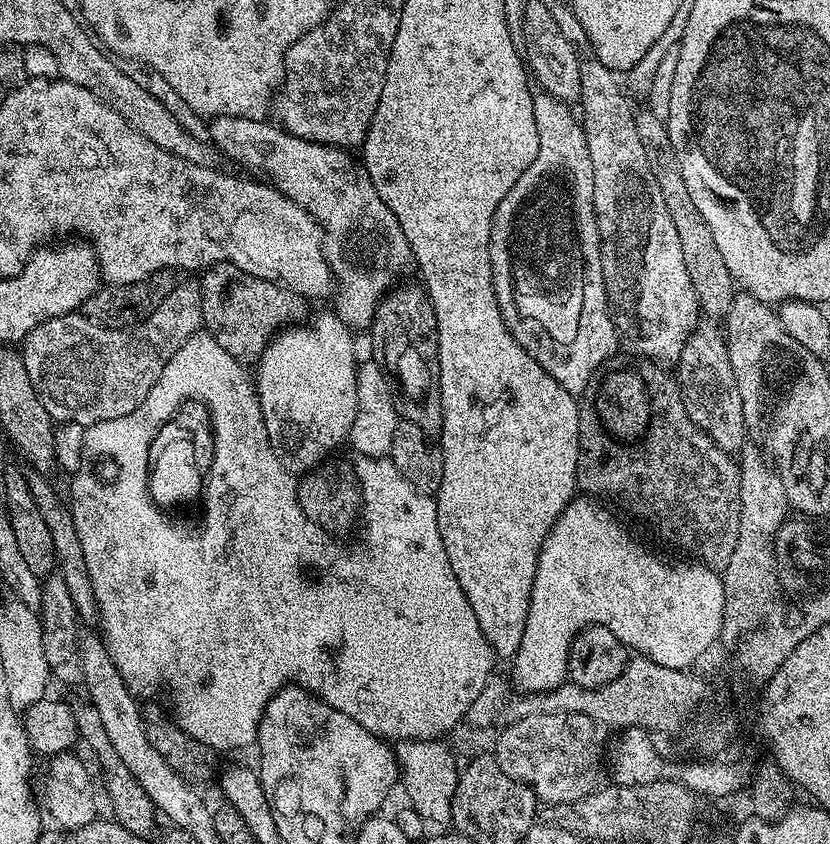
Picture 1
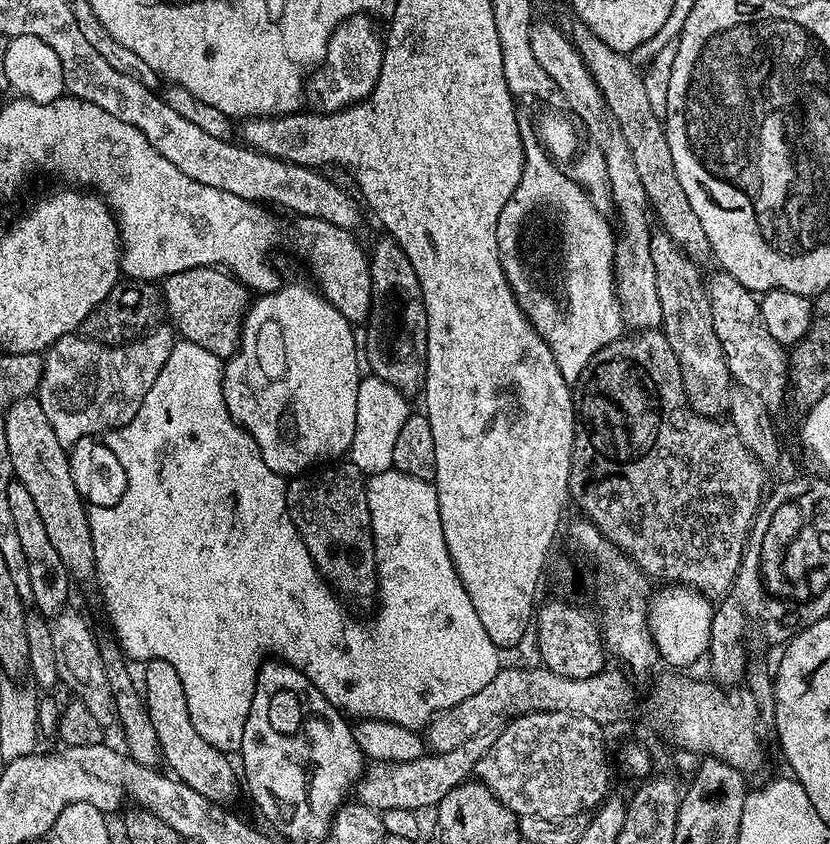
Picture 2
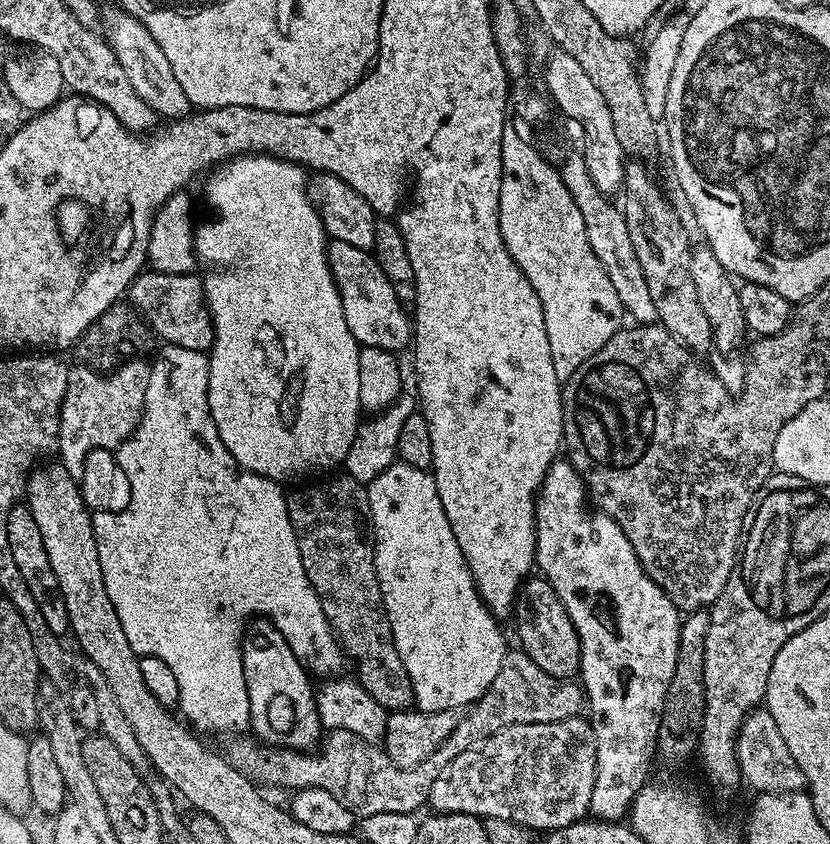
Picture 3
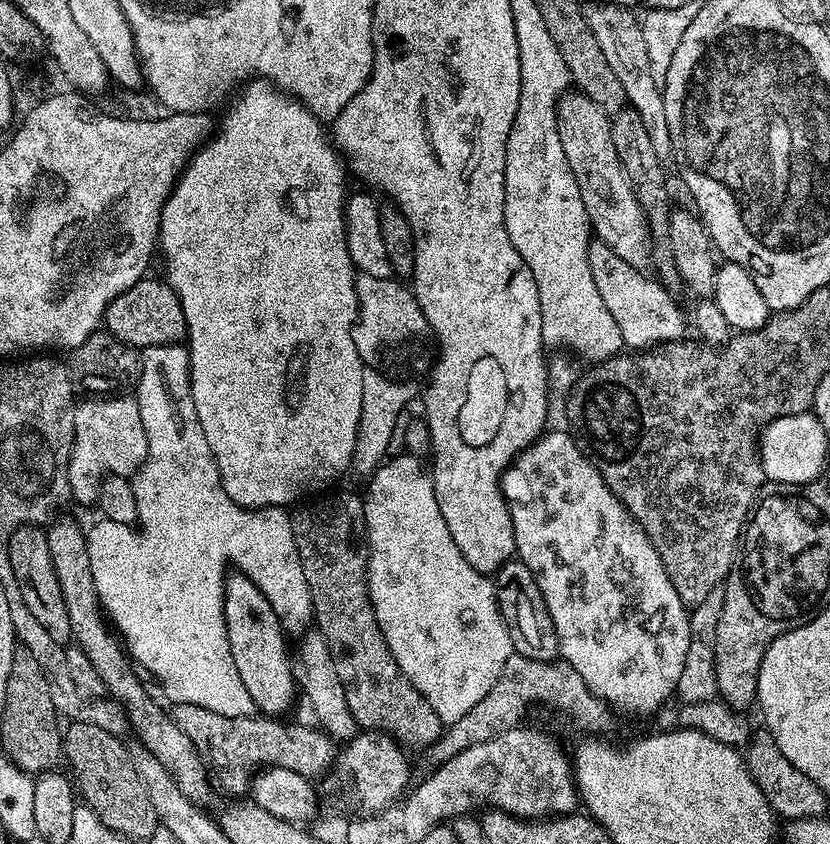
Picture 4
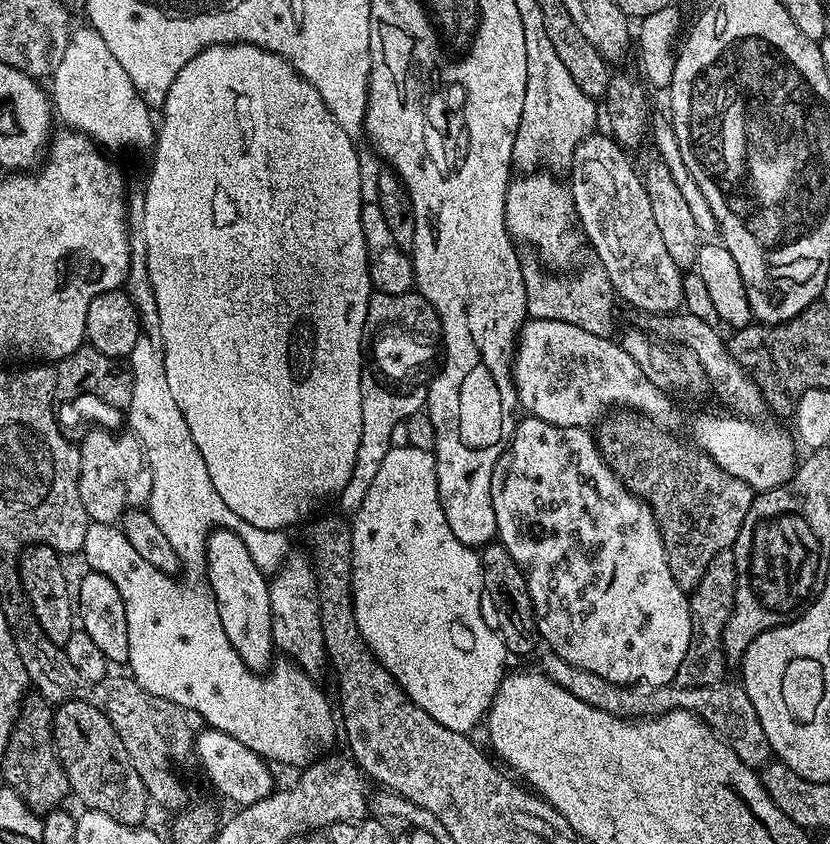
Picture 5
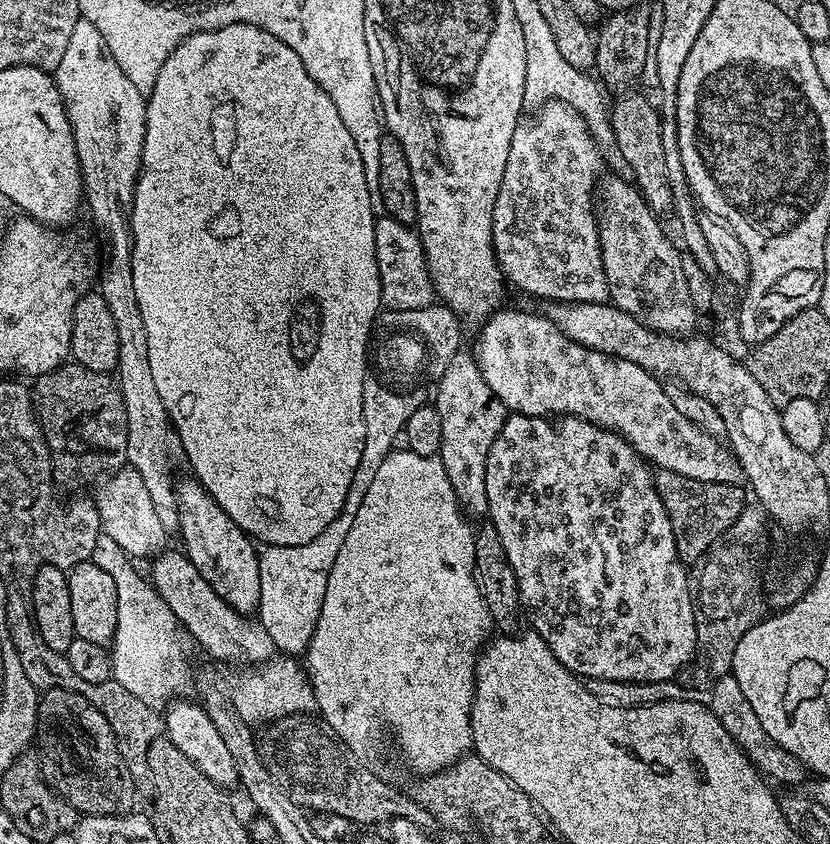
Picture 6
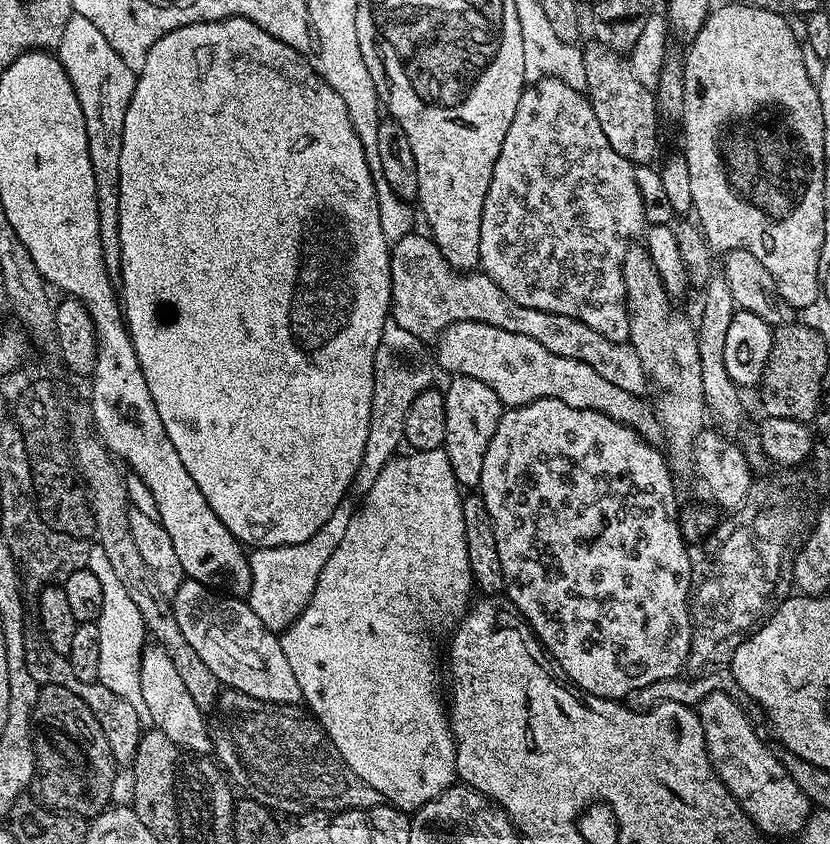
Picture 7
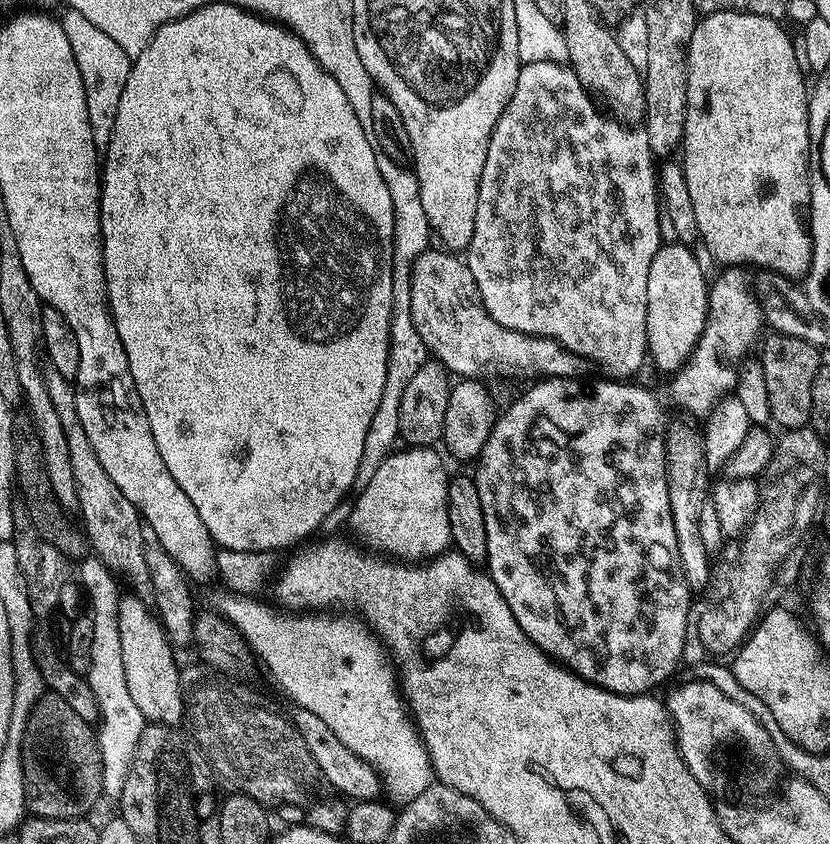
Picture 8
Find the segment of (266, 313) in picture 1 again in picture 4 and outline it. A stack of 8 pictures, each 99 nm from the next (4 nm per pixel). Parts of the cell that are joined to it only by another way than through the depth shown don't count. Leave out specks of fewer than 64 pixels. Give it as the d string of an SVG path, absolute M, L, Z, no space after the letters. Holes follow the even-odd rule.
M151 278L142 279L130 290L118 294L104 312L102 324L114 339L141 350L183 341L188 331L178 294L163 279Z

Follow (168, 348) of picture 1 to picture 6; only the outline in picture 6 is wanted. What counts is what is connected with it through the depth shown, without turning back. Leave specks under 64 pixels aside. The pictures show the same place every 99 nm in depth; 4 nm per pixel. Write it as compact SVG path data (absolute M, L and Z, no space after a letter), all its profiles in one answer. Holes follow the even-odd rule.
M124 466L111 473L107 479L108 481L97 490L96 496L94 495L103 535L114 538L114 542L118 542L120 549L130 558L152 558L165 551L164 520L158 518L158 510L154 510L154 501L150 498L150 490L146 490L146 482L139 472L131 466Z

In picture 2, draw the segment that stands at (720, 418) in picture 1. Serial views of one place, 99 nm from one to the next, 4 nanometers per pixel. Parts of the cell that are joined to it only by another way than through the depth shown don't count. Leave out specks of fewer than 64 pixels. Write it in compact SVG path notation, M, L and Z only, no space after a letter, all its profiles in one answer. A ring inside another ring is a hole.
M653 231L651 238L650 258L656 271L658 302L662 302L660 328L678 358L688 406L700 416L723 417L728 410L734 381L728 373L728 359L722 350L722 342L718 342L718 334L714 334L705 277L700 277L697 261L691 260L664 231Z

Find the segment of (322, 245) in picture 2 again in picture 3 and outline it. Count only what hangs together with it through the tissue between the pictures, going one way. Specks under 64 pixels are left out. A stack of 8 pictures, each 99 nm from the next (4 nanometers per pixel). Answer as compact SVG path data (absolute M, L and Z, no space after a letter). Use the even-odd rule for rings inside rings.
M332 240L328 245L328 265L332 271L334 282L342 298L342 310L346 314L346 326L350 326L350 334L354 334L357 344L366 348L386 350L400 354L404 347L409 347L414 336L414 324L405 301L394 294L394 286L390 286L390 278L382 274L382 266L378 266L375 256L367 248L350 246L347 242Z

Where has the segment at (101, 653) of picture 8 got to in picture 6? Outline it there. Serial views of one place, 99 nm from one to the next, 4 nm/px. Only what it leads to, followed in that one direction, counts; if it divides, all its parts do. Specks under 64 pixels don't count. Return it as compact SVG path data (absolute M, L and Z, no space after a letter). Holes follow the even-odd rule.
M101 534L98 546L94 546L91 561L106 570L114 578L117 587L118 624L110 645L112 679L126 686L134 698L142 698L142 702L151 705L155 705L156 700L167 701L177 694L187 693L184 691L190 688L188 656L180 641L180 623L176 621L170 606L166 606L164 599L145 577L143 580L132 569L133 561L120 549L118 542L114 542L114 538Z

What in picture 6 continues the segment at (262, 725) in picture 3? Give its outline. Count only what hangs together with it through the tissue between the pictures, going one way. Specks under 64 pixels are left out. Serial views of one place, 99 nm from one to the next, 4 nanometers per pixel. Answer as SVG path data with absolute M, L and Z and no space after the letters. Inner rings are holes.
M187 478L175 485L176 513L180 527L178 535L184 539L182 551L185 556L198 566L202 578L210 582L214 594L222 598L236 612L252 614L260 606L260 583L258 582L258 566L260 552L251 536L240 529L214 502L214 498L195 478Z

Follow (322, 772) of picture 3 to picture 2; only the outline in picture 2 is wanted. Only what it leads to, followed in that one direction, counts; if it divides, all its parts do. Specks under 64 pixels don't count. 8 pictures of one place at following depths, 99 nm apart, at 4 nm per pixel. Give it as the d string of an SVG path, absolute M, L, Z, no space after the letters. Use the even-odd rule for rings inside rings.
M489 726L486 730L478 730L478 734L470 738L470 742L462 742L462 746L454 746L454 750L449 752L425 754L414 761L401 764L394 761L369 763L355 785L355 799L368 808L375 808L379 813L395 809L412 812L421 810L420 808L435 809L436 805L442 802L442 798L450 794L450 790L465 783L473 775L479 759L490 750L490 746L497 741L498 736L499 731Z

